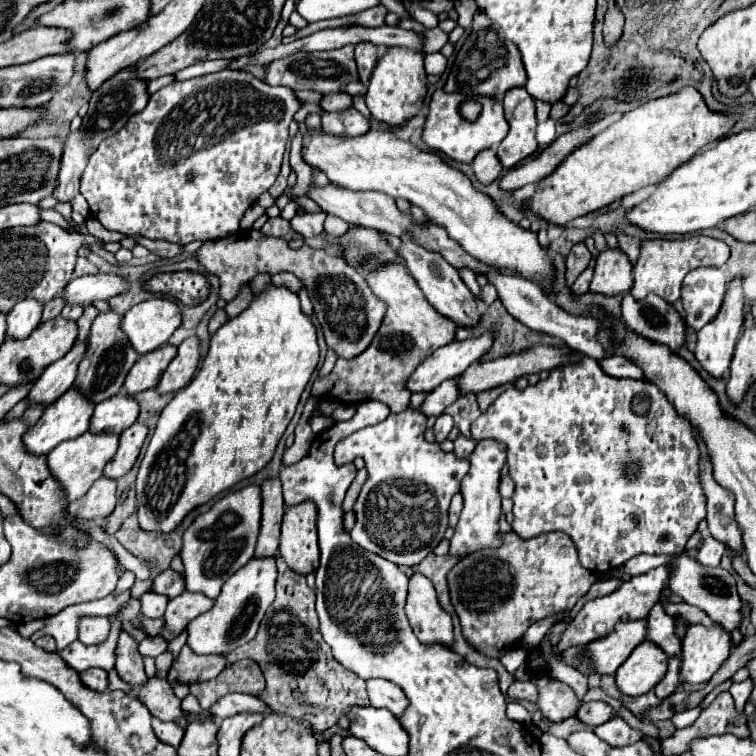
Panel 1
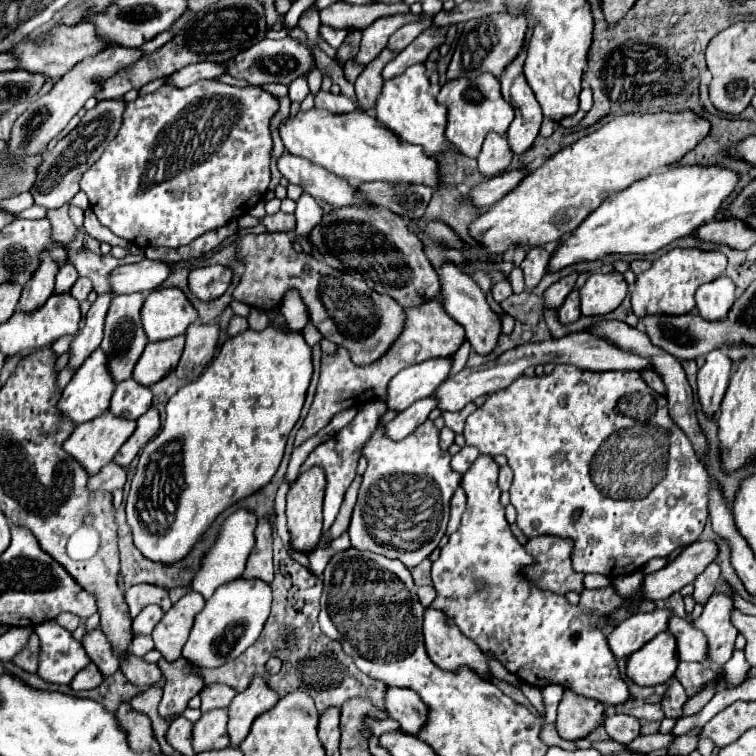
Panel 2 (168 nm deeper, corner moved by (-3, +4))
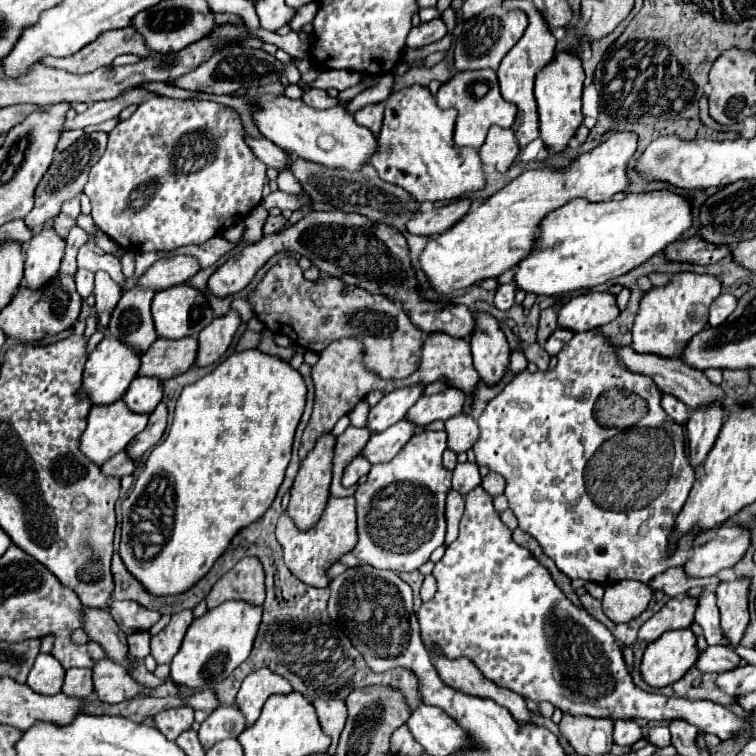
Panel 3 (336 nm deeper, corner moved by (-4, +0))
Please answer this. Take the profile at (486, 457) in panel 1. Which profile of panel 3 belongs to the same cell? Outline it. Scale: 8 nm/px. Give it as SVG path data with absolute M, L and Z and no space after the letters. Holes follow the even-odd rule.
M477 486L465 498L467 508L461 518L459 538L447 546L443 558L435 564L437 592L433 602L423 602L417 620L421 640L427 650L439 648L445 658L469 658L481 674L497 686L509 688L533 702L551 702L563 714L593 716L593 718L645 718L645 720L685 720L701 732L711 732L719 740L731 740L743 732L741 710L731 710L711 700L687 700L649 694L637 688L631 680L623 652L615 636L583 608L575 606L553 582L549 570L535 556L513 542L511 530L501 522L491 504L491 496Z

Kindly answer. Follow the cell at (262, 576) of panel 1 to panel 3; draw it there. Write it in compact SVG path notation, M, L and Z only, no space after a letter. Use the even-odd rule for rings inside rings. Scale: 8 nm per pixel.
M229 600L227 604L207 610L203 618L189 626L181 650L171 662L171 680L189 690L205 690L219 680L225 680L243 660L247 660L261 624L261 612L261 606L251 606L237 600Z

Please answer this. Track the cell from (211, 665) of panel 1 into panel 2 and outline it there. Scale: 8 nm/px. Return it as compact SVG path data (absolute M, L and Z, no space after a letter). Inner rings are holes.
M180 656L174 662L160 658L158 667L166 676L164 696L158 708L160 716L166 718L172 714L182 714L188 706L188 700L204 688L204 678L198 674L198 666L192 666L184 656Z

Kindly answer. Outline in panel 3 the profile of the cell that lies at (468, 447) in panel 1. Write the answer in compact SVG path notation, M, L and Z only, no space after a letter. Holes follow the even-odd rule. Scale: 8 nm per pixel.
M471 462L457 464L457 468L453 470L453 490L457 490L461 496L467 496L467 492L477 488L479 484L481 484L481 476L477 464Z

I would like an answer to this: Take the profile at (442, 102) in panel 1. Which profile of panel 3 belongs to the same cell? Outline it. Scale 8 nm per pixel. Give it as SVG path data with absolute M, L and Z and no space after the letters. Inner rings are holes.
M479 70L479 72L457 72L449 82L445 82L437 92L437 106L439 108L455 108L459 112L457 124L455 124L455 144L457 146L471 146L479 148L485 142L489 126L497 124L501 128L511 128L517 108L511 102L505 102L495 70Z

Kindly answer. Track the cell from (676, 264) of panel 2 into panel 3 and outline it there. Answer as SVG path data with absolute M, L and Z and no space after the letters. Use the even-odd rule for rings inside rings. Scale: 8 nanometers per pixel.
M677 274L665 288L653 288L639 304L639 314L633 326L633 350L639 354L657 354L663 358L681 358L687 340L707 326L709 306L719 296L721 284L715 276Z

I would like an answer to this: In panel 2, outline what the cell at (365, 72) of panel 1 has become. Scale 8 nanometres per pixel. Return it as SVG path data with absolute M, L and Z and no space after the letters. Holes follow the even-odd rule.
M390 50L378 54L372 62L368 62L364 66L364 72L354 82L356 96L358 96L358 106L362 110L372 110L372 106L374 106L378 94L380 94L380 88L382 88L382 68L392 58L394 58L394 52L390 52Z

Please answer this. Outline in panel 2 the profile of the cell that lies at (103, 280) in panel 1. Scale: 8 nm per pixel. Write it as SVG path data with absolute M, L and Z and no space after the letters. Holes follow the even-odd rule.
M144 258L138 264L118 266L108 274L108 282L114 294L132 294L132 292L148 292L160 286L168 278L168 264L160 260Z

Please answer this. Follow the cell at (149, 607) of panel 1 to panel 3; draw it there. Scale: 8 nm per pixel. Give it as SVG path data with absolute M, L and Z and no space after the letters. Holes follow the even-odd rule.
M133 632L127 636L129 642L129 652L127 658L133 662L141 662L149 654L149 632Z

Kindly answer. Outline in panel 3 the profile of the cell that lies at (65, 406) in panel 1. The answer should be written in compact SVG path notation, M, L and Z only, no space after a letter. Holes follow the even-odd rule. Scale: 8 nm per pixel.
M103 338L97 348L89 354L89 360L85 364L85 374L83 374L83 396L89 396L93 404L113 404L115 400L119 400L131 380L137 376L139 372L139 364L141 364L141 352L127 346L125 342L117 340L117 338Z

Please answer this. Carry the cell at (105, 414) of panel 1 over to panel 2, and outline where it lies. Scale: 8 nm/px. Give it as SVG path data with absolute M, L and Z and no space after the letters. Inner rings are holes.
M130 378L116 384L108 410L118 418L138 420L150 408L150 404L152 404L152 392Z

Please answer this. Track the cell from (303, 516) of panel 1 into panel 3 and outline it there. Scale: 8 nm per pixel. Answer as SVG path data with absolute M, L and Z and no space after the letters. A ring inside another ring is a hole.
M323 434L313 450L307 454L307 458L301 462L301 468L295 476L293 488L291 488L291 500L289 500L289 508L287 514L295 520L295 524L301 530L309 530L311 526L315 526L315 522L321 518L323 508L327 504L329 498L329 484L331 484L331 460L333 460L333 448L335 448L335 436Z

